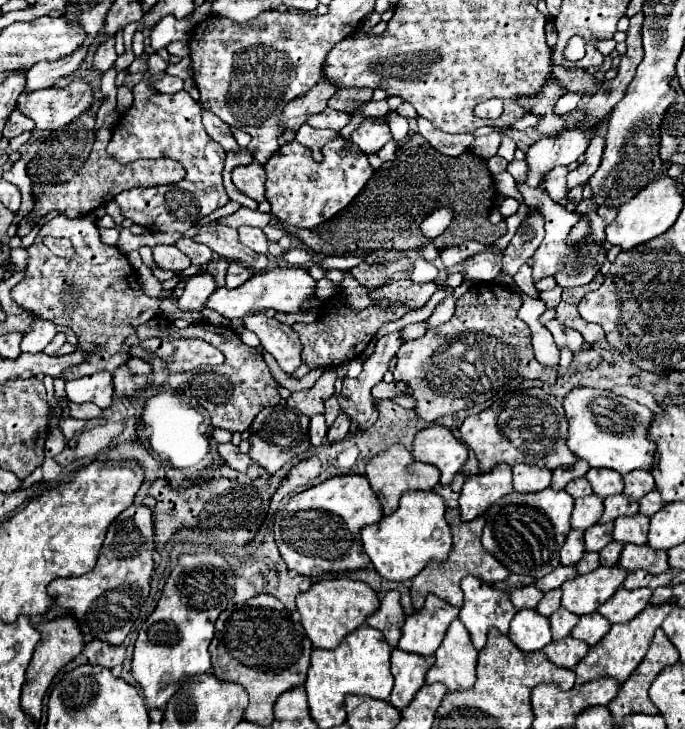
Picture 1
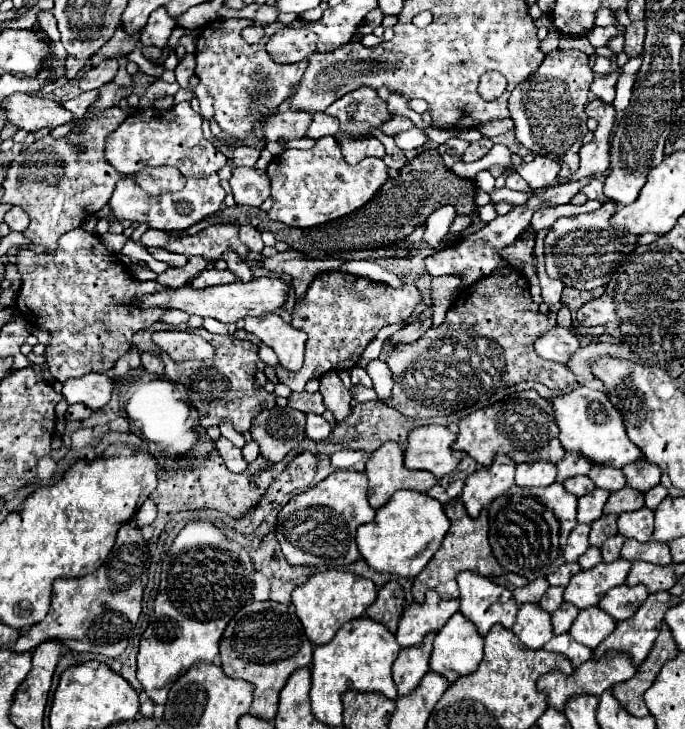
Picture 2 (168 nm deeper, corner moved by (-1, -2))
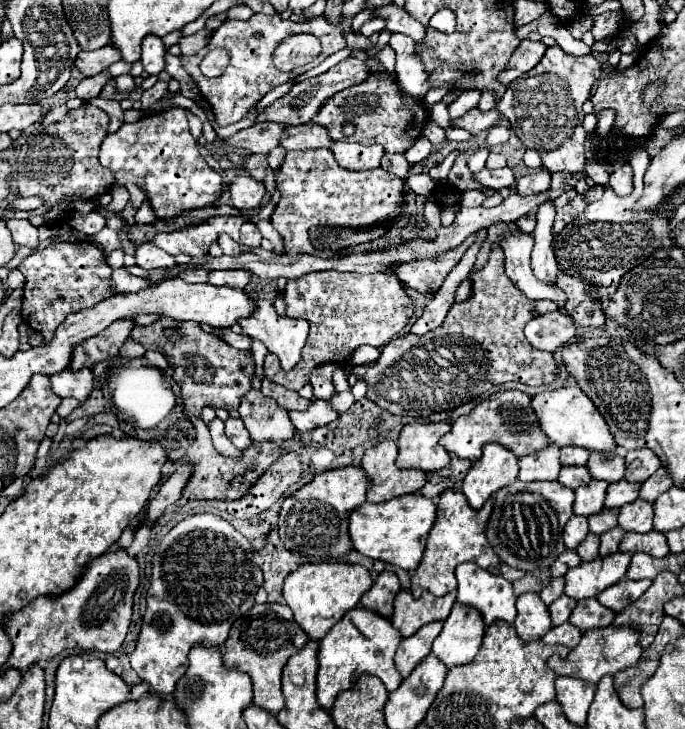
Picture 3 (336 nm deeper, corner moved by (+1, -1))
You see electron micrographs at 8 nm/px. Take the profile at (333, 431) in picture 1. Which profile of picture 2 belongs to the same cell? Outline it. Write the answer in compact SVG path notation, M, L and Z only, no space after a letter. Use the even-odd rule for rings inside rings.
M329 372L325 376L321 376L321 388L319 392L325 398L325 408L331 410L337 418L337 422L345 420L351 414L351 394L349 390L343 386L341 378L337 376L337 372Z

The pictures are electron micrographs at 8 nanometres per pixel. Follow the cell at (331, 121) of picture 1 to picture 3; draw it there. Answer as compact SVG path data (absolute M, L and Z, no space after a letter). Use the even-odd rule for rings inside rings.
M303 123L303 125L291 125L285 129L283 139L279 141L287 151L293 149L315 149L315 147L329 147L331 137L327 133L327 127L321 127L317 123Z

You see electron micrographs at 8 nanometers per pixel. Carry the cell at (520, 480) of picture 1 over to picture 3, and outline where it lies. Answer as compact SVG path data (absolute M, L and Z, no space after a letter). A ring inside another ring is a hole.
M551 443L547 449L519 459L519 481L555 481L559 469L559 447Z

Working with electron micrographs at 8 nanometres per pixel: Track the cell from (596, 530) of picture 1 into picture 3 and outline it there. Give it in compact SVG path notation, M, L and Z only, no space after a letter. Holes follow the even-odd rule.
M603 509L601 513L591 515L589 517L591 533L593 535L603 535L605 531L613 529L617 525L617 515L619 515L619 509Z

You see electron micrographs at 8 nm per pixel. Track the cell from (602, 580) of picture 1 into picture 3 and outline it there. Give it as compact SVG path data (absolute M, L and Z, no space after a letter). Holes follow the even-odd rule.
M617 551L615 555L609 555L605 559L595 559L591 563L581 563L579 567L573 567L565 575L565 595L577 601L597 597L603 589L615 585L625 577L629 561L629 553Z

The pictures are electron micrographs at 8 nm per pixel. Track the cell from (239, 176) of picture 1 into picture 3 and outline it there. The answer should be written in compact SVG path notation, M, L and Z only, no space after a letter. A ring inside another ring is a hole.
M247 175L235 177L233 183L229 185L229 191L231 191L233 207L237 207L241 211L257 209L265 197L265 185Z

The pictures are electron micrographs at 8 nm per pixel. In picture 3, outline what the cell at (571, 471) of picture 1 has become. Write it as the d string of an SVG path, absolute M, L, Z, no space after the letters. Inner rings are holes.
M561 447L561 465L587 465L589 451L583 447Z

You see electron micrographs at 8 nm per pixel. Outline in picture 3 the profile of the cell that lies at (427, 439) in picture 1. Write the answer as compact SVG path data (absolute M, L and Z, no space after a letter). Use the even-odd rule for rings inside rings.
M409 423L401 429L397 447L397 467L421 469L425 473L449 465L449 453L439 445L441 435L451 431L451 425L441 423Z

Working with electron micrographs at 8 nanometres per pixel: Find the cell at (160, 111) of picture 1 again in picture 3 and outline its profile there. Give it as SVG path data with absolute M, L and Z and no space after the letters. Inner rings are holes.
M173 107L169 111L159 111L159 113L149 113L143 119L139 119L137 123L123 123L119 131L109 133L103 139L99 161L103 167L113 171L115 183L119 187L125 187L125 183L135 183L135 185L143 183L145 197L149 199L155 217L163 219L163 221L173 219L187 211L209 207L221 197L221 175L201 155L201 147L189 131L187 113L181 107Z

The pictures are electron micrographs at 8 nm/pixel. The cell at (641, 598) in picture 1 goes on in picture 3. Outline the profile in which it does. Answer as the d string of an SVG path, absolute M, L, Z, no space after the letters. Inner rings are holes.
M621 579L619 583L607 587L597 599L609 607L615 613L621 613L629 603L633 603L635 599L639 599L647 589L649 589L651 581L649 579L639 579L639 581L629 581L629 579Z

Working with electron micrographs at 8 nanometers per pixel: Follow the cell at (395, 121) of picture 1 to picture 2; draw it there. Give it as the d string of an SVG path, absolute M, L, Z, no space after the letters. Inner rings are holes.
M411 128L411 130L399 132L399 134L395 136L395 142L397 142L397 146L399 146L401 150L417 150L417 148L421 148L427 140L429 140L429 136L427 136L423 130L419 130L419 128Z

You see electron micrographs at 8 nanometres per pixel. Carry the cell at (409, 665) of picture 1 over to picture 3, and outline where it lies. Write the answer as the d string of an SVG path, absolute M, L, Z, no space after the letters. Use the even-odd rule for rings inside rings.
M439 621L427 623L415 635L405 637L401 641L401 645L395 653L395 667L403 679L409 677L409 673L415 669L415 665L419 665L431 653L431 643L441 633L441 627L443 627L443 623L439 623Z

